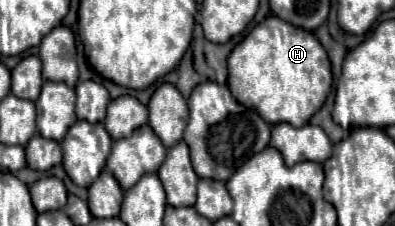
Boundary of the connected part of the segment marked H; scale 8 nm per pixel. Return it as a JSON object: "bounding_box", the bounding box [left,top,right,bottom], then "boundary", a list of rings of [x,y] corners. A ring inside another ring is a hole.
{"bounding_box":[227,16,331,126],"boundary":[[[267,16],[257,24],[229,54],[227,86],[237,102],[245,108],[257,110],[267,124],[289,122],[291,126],[303,126],[323,106],[331,84],[331,64],[321,42],[307,30]]]}

